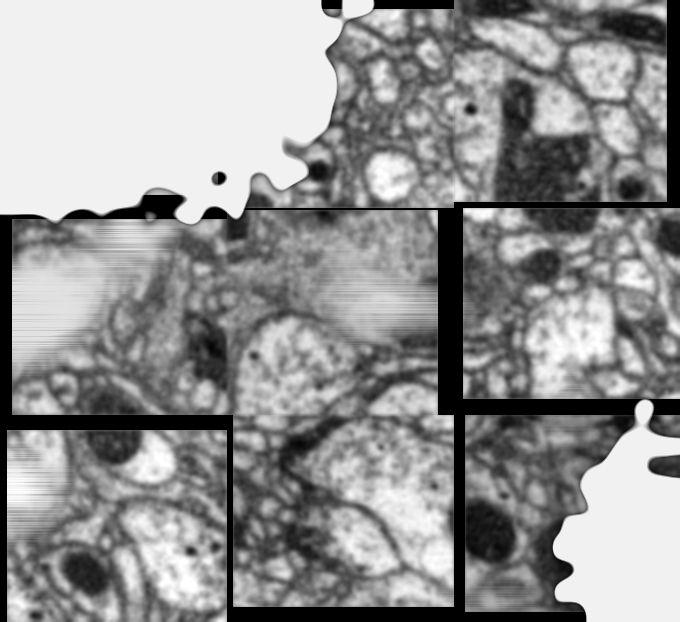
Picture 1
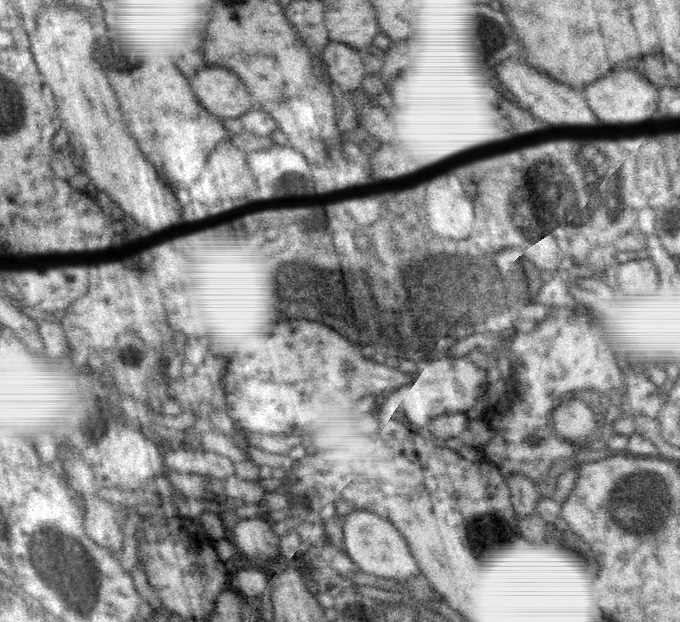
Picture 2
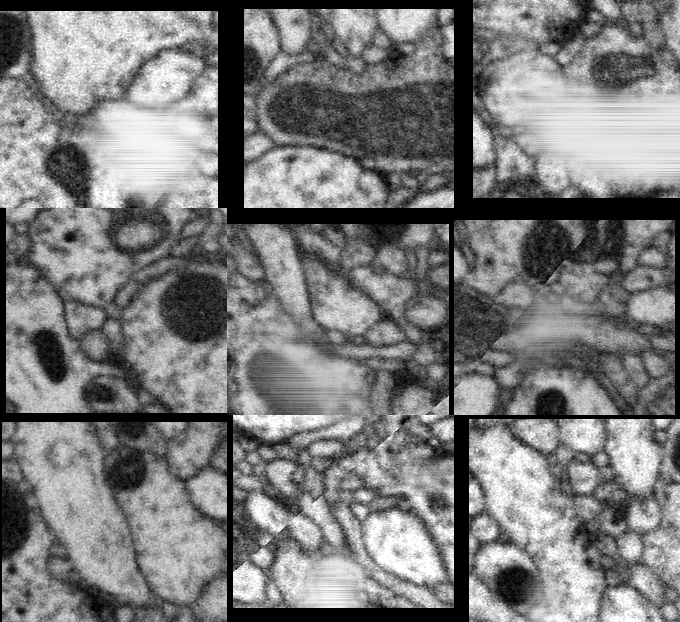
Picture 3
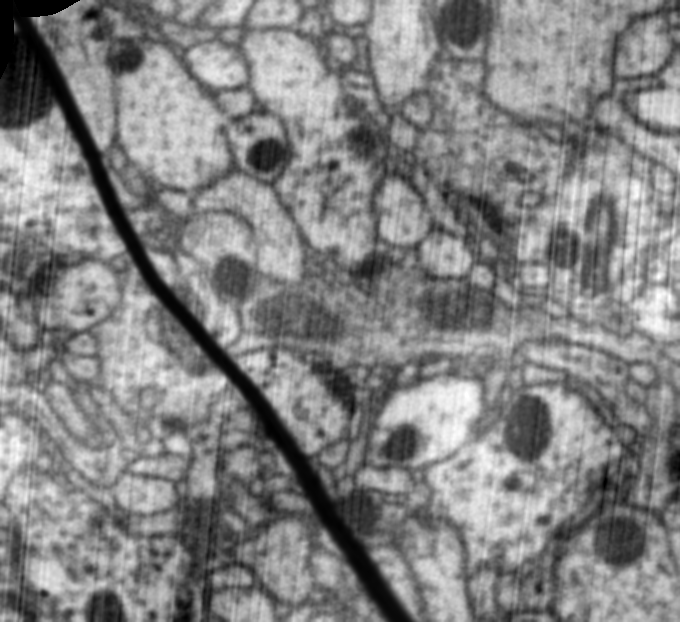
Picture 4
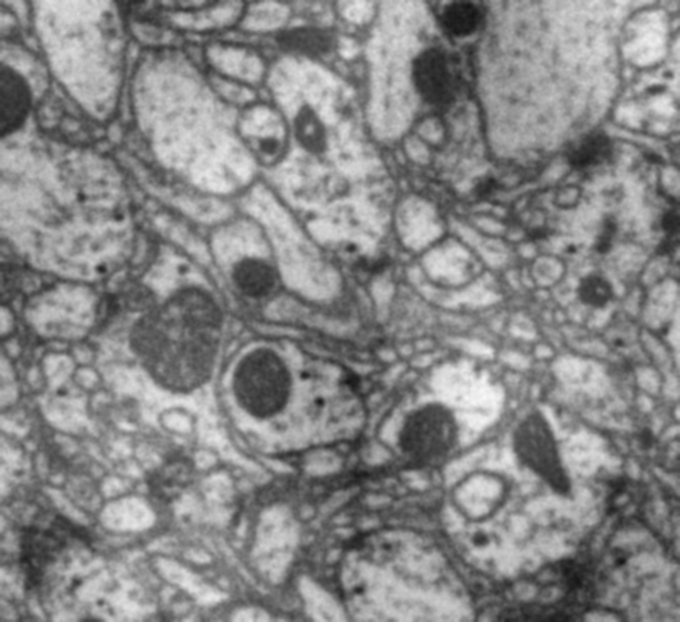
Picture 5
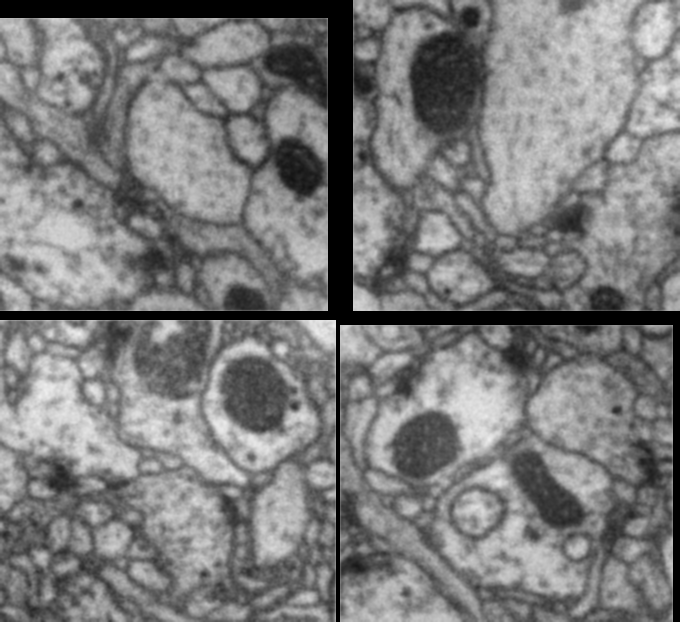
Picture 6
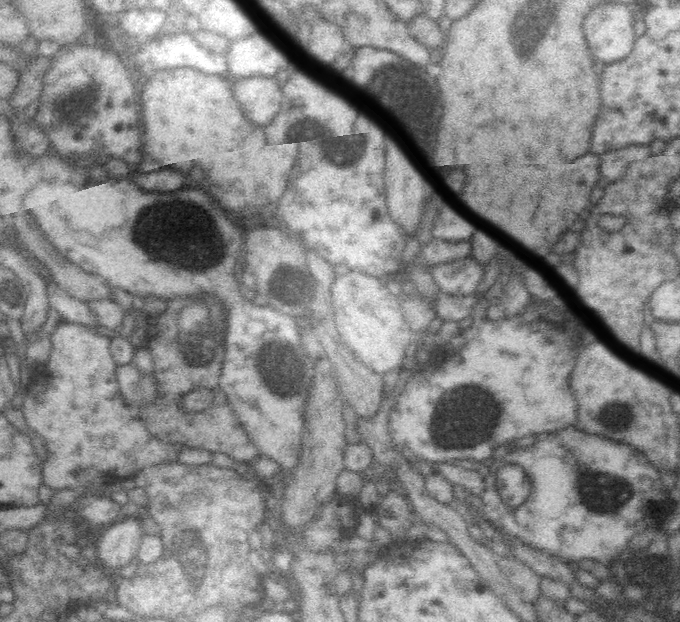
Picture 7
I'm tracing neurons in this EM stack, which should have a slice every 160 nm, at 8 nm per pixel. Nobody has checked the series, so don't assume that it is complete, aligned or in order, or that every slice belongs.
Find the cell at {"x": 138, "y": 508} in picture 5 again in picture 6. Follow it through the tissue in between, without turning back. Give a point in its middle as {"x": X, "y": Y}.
{"x": 111, "y": 540}

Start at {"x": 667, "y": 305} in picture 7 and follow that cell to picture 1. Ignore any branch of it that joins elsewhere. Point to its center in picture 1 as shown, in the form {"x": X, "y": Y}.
{"x": 629, "y": 273}

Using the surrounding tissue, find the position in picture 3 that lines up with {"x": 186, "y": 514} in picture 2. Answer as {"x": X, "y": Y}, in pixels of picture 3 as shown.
{"x": 407, "y": 333}

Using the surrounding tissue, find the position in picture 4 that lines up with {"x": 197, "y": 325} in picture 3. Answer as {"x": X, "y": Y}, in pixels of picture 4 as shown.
{"x": 621, "y": 552}

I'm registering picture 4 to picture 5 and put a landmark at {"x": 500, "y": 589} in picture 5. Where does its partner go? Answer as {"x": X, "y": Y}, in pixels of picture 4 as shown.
{"x": 476, "y": 603}

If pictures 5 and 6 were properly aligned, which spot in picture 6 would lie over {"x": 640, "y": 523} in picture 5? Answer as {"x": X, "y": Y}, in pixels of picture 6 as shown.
{"x": 632, "y": 536}

